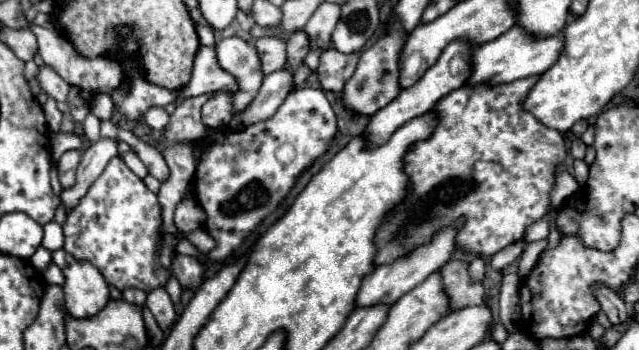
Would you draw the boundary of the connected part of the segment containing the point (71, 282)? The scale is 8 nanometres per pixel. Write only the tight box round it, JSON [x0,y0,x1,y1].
[52,249,108,317]

